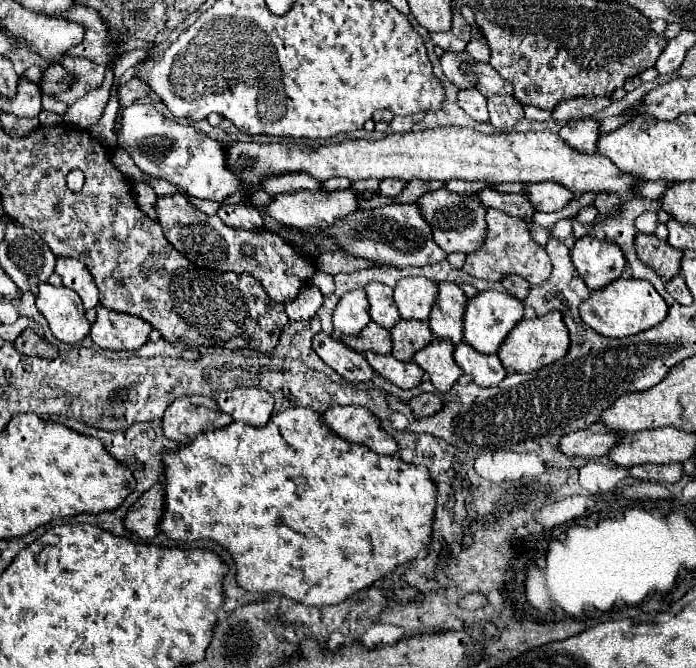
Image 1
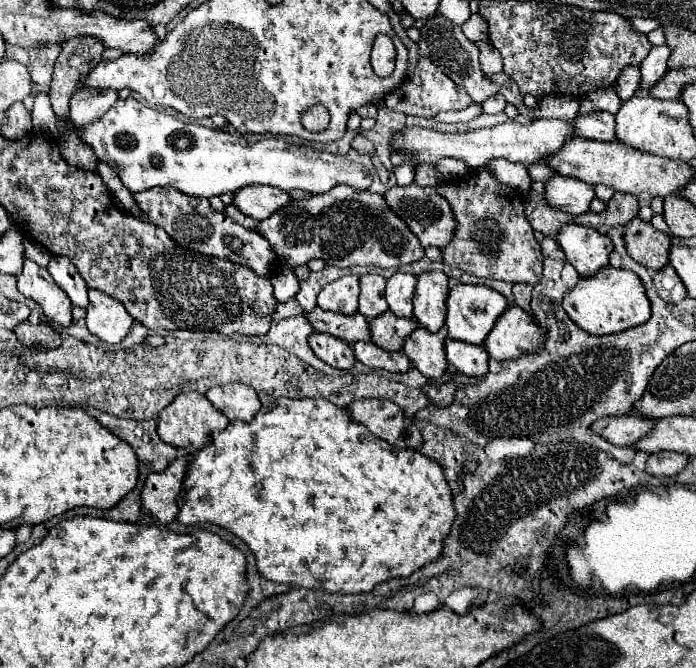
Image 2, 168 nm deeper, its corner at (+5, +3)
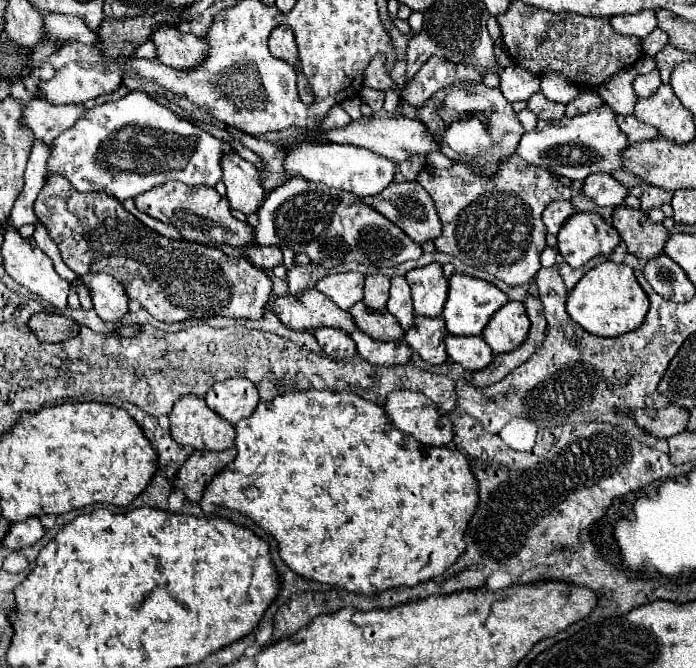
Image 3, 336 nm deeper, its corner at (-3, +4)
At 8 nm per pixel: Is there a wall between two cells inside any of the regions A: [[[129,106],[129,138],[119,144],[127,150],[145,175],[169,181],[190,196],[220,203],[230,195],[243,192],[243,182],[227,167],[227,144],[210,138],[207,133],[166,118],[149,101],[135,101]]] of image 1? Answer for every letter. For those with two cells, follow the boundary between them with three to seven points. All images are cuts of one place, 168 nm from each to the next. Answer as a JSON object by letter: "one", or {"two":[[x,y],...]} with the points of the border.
{"A":"one"}

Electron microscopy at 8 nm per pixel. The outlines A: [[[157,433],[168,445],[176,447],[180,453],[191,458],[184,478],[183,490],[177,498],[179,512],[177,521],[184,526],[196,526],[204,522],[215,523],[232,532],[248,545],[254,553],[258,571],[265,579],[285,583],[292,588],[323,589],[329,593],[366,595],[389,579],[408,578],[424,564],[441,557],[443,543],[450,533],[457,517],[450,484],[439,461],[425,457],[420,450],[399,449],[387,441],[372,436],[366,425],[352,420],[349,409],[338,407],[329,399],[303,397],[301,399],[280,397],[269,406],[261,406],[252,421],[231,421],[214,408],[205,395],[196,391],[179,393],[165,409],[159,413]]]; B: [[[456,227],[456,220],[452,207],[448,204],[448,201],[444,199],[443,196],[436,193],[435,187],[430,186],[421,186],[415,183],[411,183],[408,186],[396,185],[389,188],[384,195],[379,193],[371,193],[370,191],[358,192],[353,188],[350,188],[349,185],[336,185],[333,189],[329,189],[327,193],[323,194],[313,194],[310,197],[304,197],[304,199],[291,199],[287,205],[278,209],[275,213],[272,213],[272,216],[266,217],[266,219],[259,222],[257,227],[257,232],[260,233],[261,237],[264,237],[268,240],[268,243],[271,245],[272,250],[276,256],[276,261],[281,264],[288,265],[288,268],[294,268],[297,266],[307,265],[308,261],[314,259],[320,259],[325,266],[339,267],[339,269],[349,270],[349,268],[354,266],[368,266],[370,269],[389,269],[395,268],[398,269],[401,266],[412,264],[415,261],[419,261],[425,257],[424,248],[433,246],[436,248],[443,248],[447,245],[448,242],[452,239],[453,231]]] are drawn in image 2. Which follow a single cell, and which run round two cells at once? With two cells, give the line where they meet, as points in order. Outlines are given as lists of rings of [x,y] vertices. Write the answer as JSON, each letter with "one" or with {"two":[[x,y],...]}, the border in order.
{"A":{"two":[[229,422],[223,429],[217,430],[211,435],[211,440],[208,444],[189,454]]},"B":{"two":[[383,195],[386,204],[408,227],[423,248]]}}

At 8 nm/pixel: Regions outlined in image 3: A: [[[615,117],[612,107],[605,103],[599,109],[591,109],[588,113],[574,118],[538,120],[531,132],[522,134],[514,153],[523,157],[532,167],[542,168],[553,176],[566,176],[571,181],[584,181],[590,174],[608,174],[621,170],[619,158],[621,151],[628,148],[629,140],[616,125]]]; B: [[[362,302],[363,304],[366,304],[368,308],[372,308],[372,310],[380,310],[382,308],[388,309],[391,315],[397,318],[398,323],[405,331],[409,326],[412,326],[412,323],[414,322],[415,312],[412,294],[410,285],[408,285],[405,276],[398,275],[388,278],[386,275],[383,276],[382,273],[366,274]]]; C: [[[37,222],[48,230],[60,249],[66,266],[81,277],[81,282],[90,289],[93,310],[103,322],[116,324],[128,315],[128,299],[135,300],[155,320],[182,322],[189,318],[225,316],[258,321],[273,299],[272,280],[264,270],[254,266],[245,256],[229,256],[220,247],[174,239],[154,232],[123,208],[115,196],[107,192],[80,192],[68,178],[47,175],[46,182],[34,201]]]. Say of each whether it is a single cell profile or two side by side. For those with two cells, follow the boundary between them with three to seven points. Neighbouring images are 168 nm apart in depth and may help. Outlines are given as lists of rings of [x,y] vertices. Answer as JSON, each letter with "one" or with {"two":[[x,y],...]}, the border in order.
{"A":"one","B":{"two":[[391,278],[389,293],[386,307]]},"C":{"two":[[80,276],[100,271],[107,273],[122,286],[128,298]]}}

